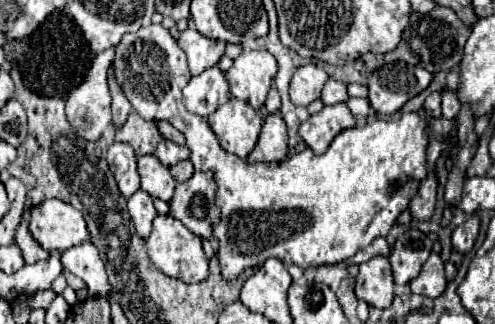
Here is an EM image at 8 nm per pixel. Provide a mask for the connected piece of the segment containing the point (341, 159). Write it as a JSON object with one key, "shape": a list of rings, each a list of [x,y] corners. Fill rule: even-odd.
{"shape":[[[161,24],[141,26],[133,34],[125,34],[115,46],[115,80],[123,94],[133,104],[135,112],[145,120],[169,120],[187,138],[191,162],[199,172],[211,172],[215,180],[215,202],[221,210],[219,222],[213,226],[213,238],[217,240],[217,258],[221,276],[227,282],[237,280],[247,268],[263,266],[267,258],[279,258],[283,264],[295,264],[299,268],[339,264],[349,260],[357,250],[363,250],[377,236],[387,236],[399,214],[407,208],[419,182],[425,178],[425,150],[427,150],[427,118],[419,112],[403,114],[399,120],[373,120],[363,128],[343,130],[327,148],[325,154],[317,156],[311,148],[283,160],[283,162],[247,162],[235,154],[225,152],[209,124],[187,112],[181,102],[181,90],[191,78],[185,52],[177,40]]]}

